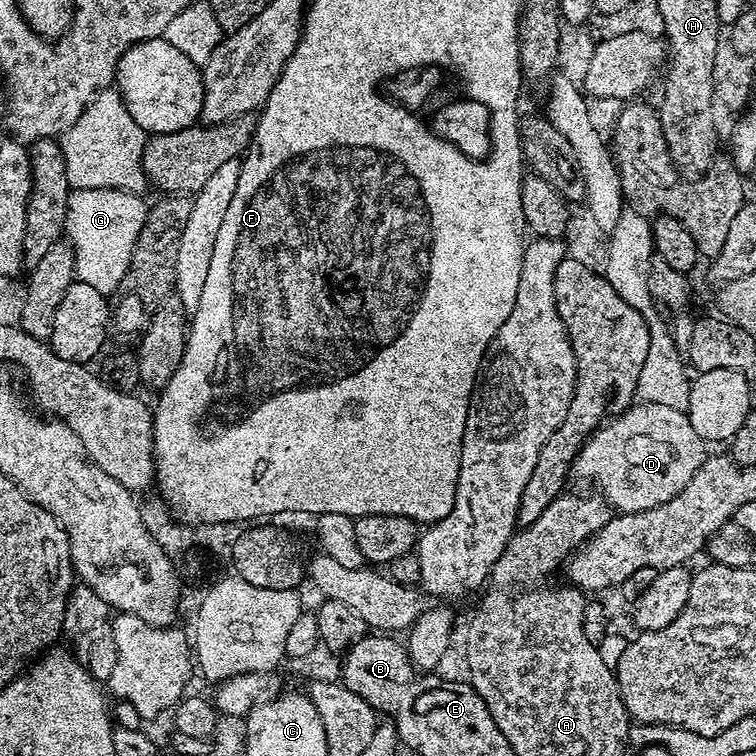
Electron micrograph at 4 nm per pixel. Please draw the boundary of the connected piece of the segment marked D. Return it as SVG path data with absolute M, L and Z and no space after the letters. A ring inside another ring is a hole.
M644 402L639 406L633 406L627 412L617 415L612 425L609 423L601 427L598 432L598 437L600 436L601 442L604 443L601 470L612 492L611 503L620 507L619 511L624 514L645 512L662 502L670 502L670 498L677 496L690 482L690 478L694 478L694 474L704 465L706 459L706 441L695 432L687 411L679 412L671 403Z

